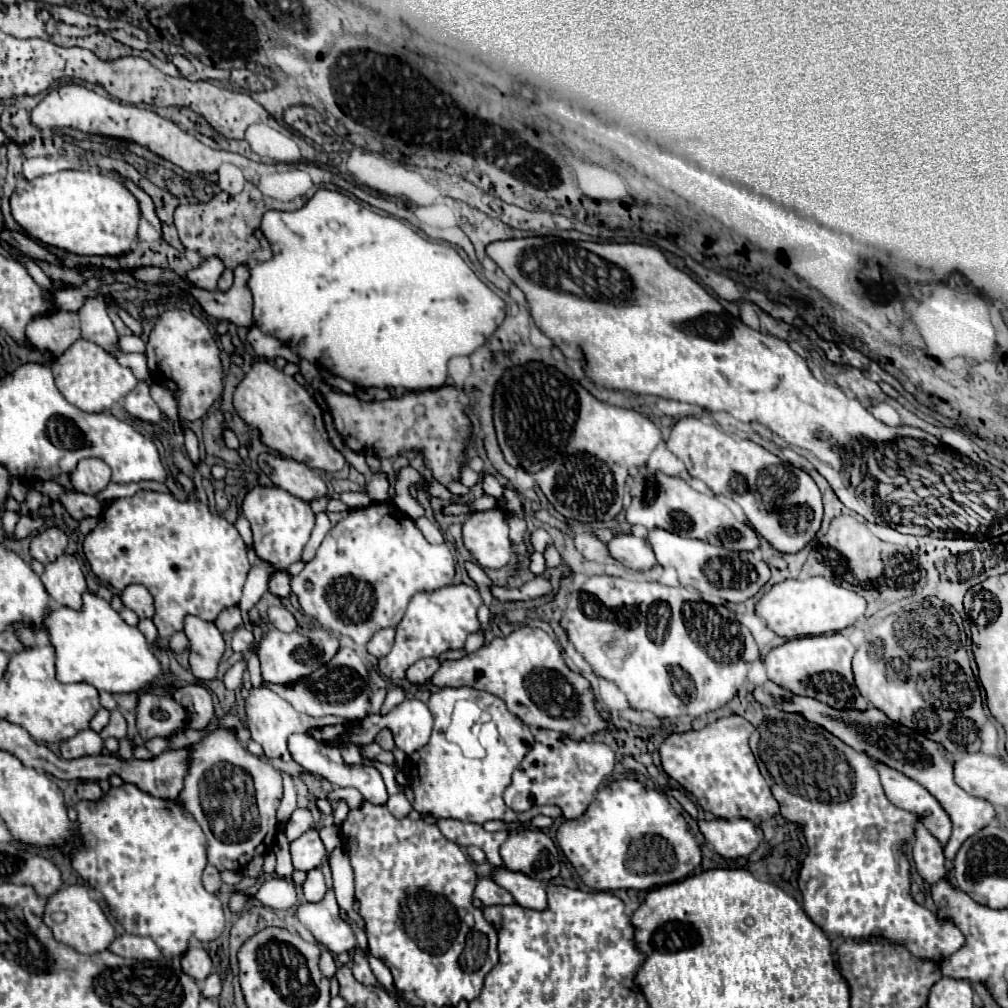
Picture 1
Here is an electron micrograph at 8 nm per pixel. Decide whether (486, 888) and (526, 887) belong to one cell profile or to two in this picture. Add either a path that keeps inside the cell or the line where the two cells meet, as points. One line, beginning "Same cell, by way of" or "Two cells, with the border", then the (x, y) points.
Two cells, with the border (490, 876), (499, 886), (502, 886), (507, 892), (511, 893), (515, 903)

